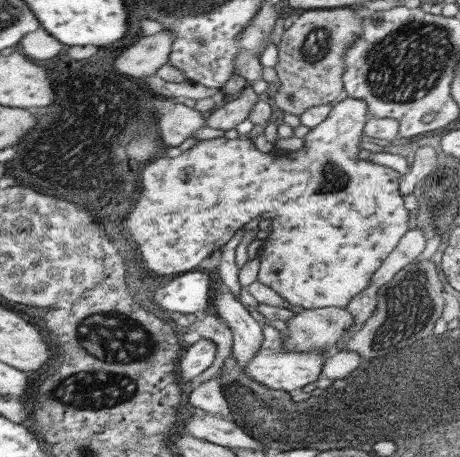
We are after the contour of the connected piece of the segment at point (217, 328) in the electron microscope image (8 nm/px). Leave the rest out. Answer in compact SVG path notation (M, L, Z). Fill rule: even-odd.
M203 314L190 326L186 326L186 328L182 328L179 331L183 333L188 330L196 332L200 336L199 338L210 339L215 344L216 352L214 360L206 370L203 370L200 374L194 375L189 381L182 383L183 398L185 401L189 396L189 392L196 385L199 385L202 381L205 381L219 370L224 364L224 360L231 354L233 345L231 330L225 325L223 320L213 315Z

